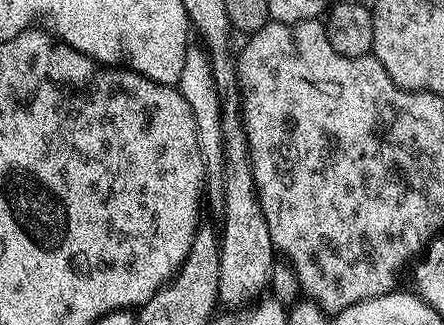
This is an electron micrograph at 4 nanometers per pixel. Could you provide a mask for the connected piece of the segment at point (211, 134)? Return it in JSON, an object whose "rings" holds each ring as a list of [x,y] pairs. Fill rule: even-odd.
{"rings":[[[191,44],[186,47],[184,69],[180,72],[180,80],[176,89],[188,100],[188,108],[192,108],[192,120],[196,120],[196,140],[200,144],[200,156],[206,169],[204,202],[208,214],[221,224],[226,219],[226,153],[222,143],[222,97],[218,94],[216,80],[210,67],[210,55],[201,45]]]}

